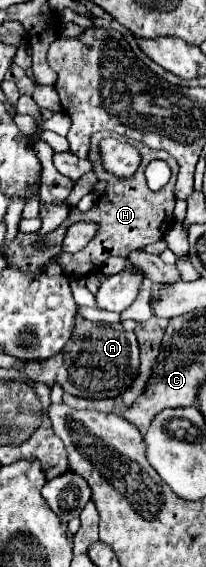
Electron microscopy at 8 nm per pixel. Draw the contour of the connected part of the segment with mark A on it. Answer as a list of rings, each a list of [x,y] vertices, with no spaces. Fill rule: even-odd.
[[[78,318],[72,340],[64,346],[64,350],[50,360],[38,360],[38,364],[40,372],[32,380],[44,382],[50,388],[56,382],[64,392],[78,398],[104,400],[124,394],[124,390],[128,390],[128,386],[136,380],[140,368],[140,350],[134,332],[124,330],[120,322],[94,324]]]

